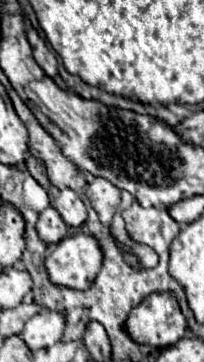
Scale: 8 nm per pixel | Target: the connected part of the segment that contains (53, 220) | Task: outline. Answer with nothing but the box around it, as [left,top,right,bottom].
[37,207,67,247]

